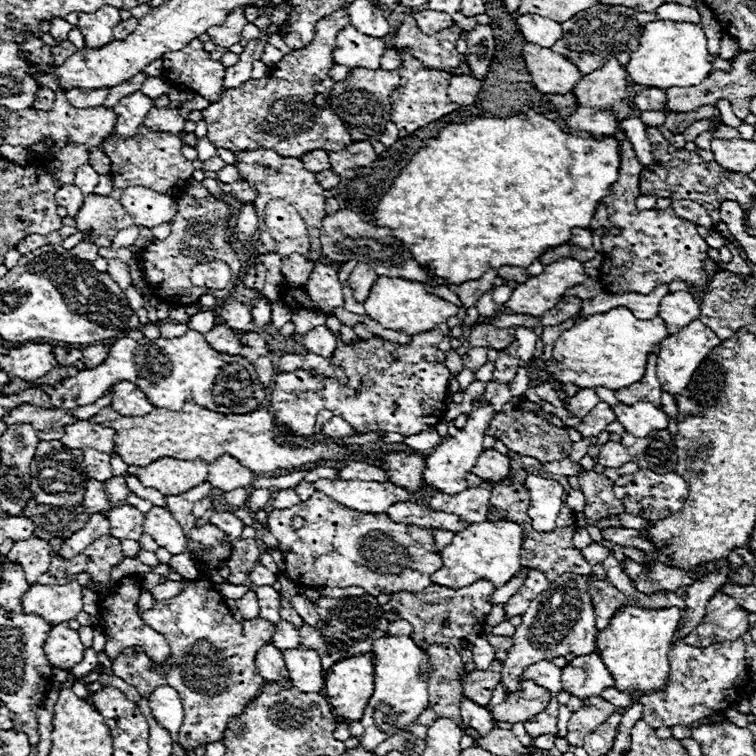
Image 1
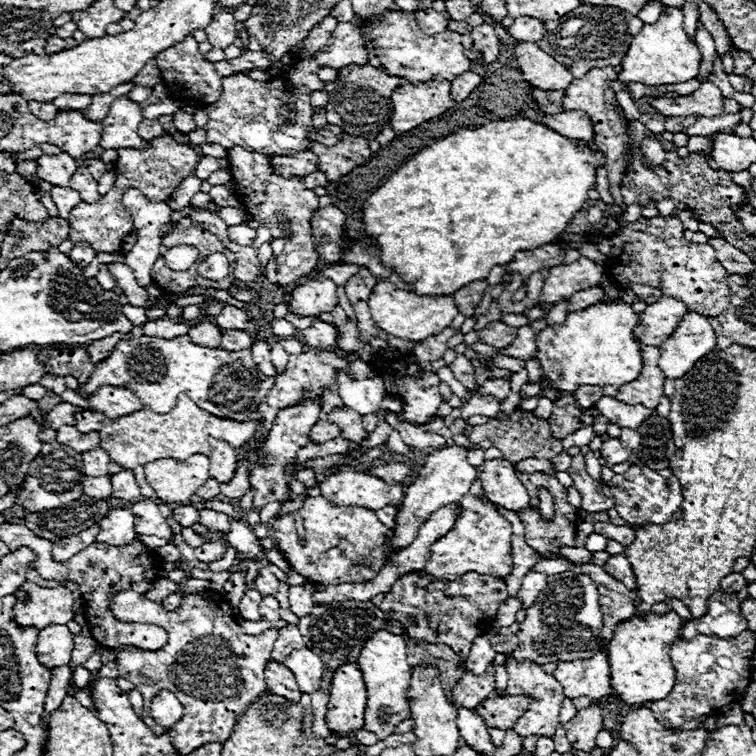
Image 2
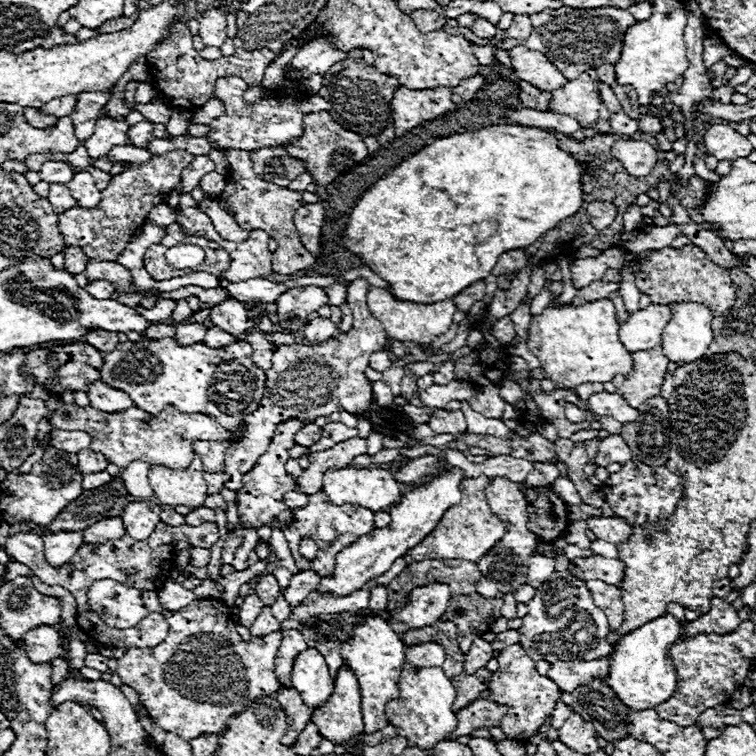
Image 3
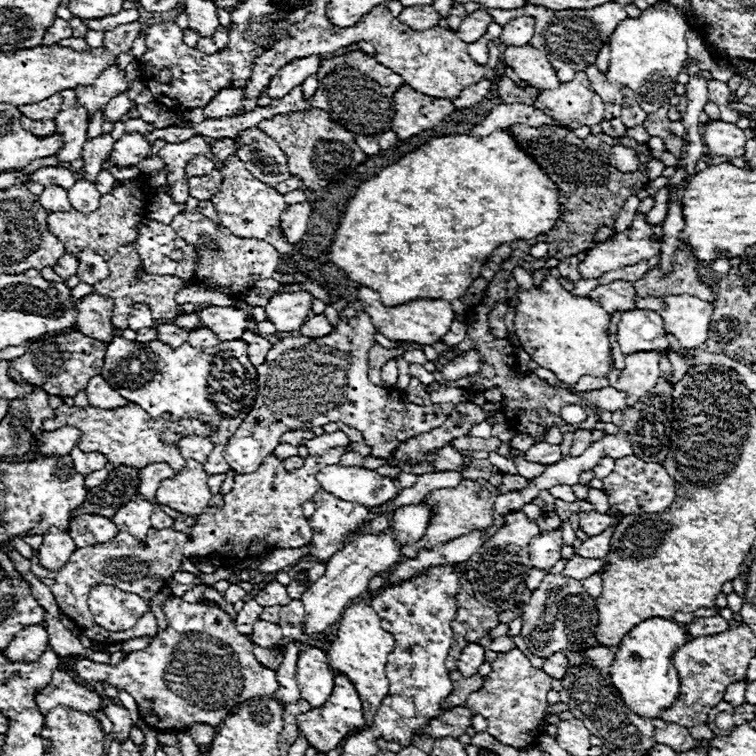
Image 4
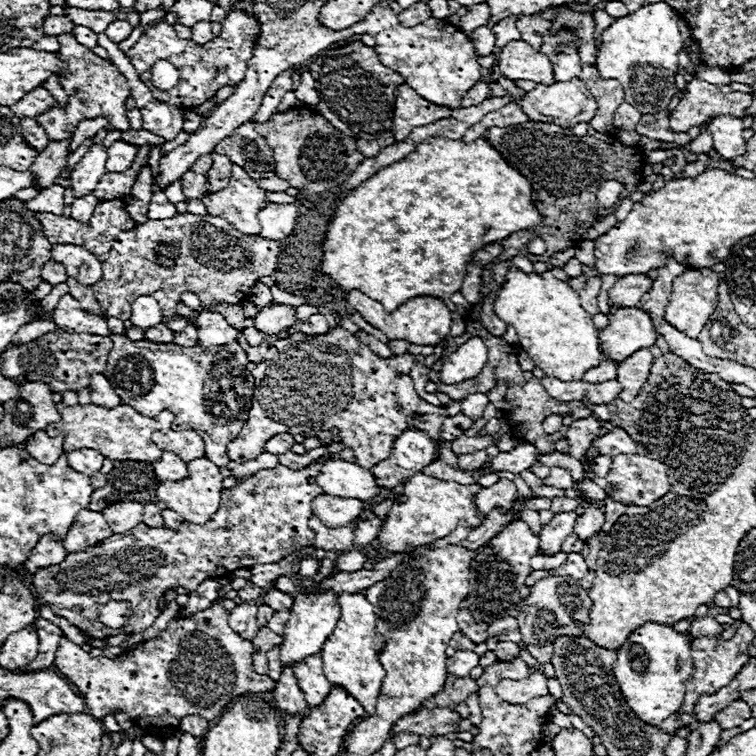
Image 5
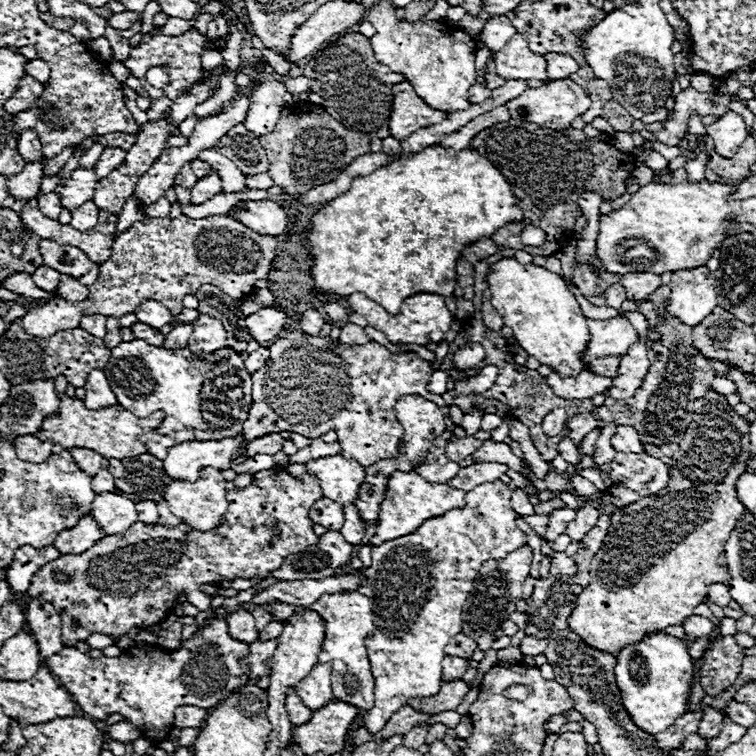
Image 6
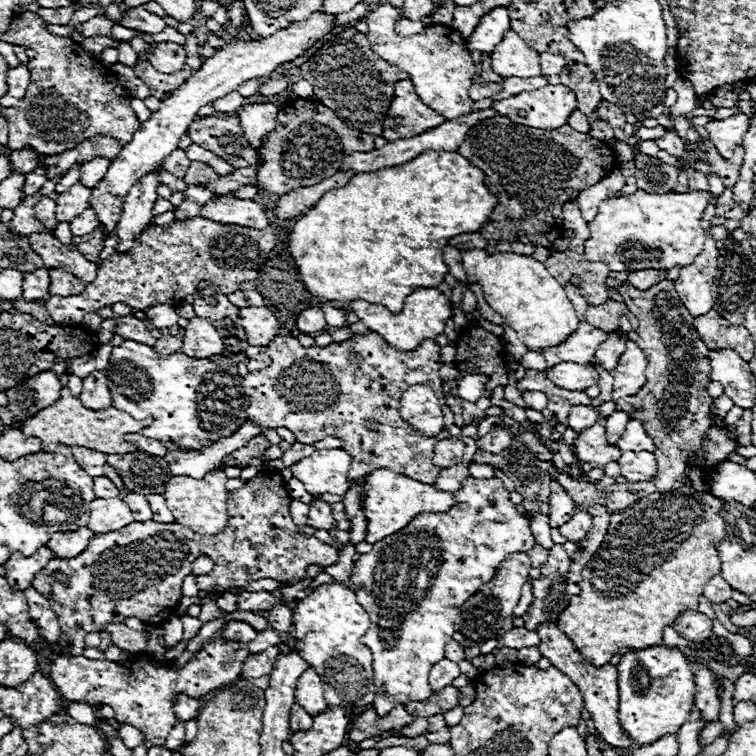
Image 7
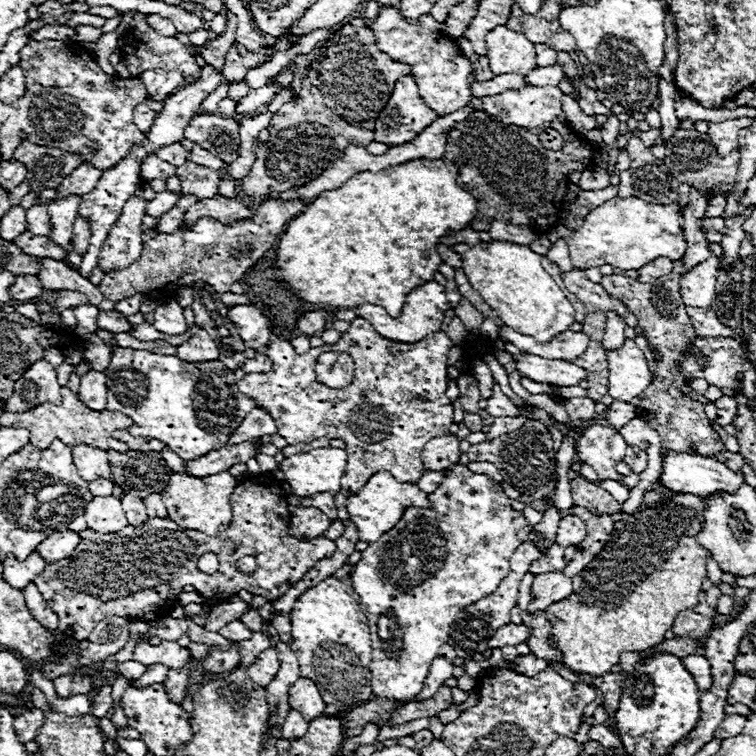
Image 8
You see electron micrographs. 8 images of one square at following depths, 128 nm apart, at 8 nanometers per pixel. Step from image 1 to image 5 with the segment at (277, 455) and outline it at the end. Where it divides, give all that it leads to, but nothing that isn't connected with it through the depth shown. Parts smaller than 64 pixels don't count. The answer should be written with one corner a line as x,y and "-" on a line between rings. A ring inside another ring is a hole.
58,402
56,408
62,414
62,420
58,420
56,424
50,424
44,432
48,436
64,436
66,452
92,448
112,462
114,460
156,462
162,456
162,450
158,450
158,446
150,440
150,434
154,430
162,430
162,422
158,422
158,418
140,416
138,412
134,412
134,408
128,408
128,404
120,404
116,408
98,408
94,404
66,406

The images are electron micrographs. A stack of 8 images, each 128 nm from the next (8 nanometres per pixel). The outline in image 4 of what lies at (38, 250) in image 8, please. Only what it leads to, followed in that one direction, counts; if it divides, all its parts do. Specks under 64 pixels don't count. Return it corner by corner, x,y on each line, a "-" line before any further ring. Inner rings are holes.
88,248
76,252
76,258
78,258
78,272
76,272
76,276
78,276
80,282
84,282
84,284
94,286
94,284
100,282
104,276
110,274
106,260
104,260
102,256
98,256
96,252
88,250

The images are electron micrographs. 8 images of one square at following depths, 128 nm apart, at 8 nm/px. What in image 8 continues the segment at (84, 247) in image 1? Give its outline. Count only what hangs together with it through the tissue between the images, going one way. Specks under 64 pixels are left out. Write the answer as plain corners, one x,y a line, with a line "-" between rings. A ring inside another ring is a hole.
16,276
14,284
10,286
10,296
16,302
28,302
42,294
42,286
36,276

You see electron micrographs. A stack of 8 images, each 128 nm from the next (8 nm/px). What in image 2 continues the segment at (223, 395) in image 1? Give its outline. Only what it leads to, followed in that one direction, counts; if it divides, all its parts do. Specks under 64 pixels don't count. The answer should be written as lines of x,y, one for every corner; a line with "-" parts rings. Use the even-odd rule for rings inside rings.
178,336
172,340
148,338
146,346
136,344
132,340
120,340
112,356
96,364
96,370
92,372
90,382
80,384
78,392
90,398
92,392
102,384
130,388
136,396
140,396
140,402
144,404
144,408
156,414
170,412
176,398
180,394
186,394
202,410
218,418
244,422
252,418
260,402
266,398
268,390
274,384
274,378
268,378
258,370
250,350
230,352
230,350
206,348
206,346
192,344
188,336
-
216,376
222,376
220,382
214,382
-
210,390
212,390
212,400
210,400

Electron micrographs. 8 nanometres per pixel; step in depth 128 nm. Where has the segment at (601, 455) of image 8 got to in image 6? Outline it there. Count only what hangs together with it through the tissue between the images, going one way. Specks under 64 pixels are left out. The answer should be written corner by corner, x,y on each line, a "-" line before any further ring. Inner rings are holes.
600,428
592,430
582,442
580,442
580,452
586,454
586,456
594,456
594,446
596,446
596,440
600,436

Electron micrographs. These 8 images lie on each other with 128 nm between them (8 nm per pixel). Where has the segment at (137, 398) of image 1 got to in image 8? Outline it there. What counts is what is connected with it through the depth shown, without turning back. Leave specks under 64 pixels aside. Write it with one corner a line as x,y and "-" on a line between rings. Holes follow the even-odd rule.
86,372
82,378
80,378
80,390
78,390
78,396
80,400
88,408
92,410
101,411
106,409
108,388
106,386
108,378
106,374
102,372

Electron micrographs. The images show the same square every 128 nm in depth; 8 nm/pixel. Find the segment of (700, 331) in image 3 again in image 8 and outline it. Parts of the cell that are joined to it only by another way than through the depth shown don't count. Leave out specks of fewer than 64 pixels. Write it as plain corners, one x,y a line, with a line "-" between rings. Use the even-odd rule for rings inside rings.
712,254
706,262
700,262
684,276
680,286
682,286
682,300
686,306
708,308
714,302
714,288
720,266
718,262
720,258

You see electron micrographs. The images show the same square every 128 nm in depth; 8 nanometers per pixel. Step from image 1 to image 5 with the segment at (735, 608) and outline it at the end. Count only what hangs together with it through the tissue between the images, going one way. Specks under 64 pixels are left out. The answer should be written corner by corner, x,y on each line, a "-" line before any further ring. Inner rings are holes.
702,616
702,618
694,618
690,622
690,630
688,634
692,634
694,638
700,638
700,636
714,636
718,632
722,632
724,628
710,616

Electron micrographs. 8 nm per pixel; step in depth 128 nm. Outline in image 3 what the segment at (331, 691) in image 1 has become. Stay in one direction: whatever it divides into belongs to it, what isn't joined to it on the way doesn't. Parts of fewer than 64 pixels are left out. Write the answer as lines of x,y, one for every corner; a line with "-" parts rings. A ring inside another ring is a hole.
342,666
334,678
334,692
328,698
328,704
316,708
310,720
316,724
322,738
332,744
342,744
364,732
360,702
358,680
348,666

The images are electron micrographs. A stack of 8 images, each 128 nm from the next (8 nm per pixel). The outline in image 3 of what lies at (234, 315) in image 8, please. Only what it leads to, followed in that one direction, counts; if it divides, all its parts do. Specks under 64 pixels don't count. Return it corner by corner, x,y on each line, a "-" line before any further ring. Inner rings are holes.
306,286
306,288
292,288
278,296
276,310
280,328
288,332
298,332
308,322
308,316
316,312
320,306
326,304
326,294
322,288

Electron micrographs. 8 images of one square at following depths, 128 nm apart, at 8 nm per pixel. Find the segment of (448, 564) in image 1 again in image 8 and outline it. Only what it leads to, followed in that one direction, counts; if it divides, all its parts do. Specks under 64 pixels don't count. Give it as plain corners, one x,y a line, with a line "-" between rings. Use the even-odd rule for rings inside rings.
376,472
368,480
368,484
364,484
364,488
356,496
350,496
346,500
346,510
348,510
350,520
354,522
358,534
360,534
362,542
378,540
384,532
388,532
400,520
400,516
402,516
402,512
404,512
406,506
430,508
432,504
428,500
428,494
422,492
416,484
412,484
412,482
398,482
388,472

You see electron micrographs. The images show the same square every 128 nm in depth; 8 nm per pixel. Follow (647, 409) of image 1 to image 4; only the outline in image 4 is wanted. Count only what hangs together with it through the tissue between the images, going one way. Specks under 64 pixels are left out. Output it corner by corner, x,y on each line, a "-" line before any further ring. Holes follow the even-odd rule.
606,386
606,388
600,388
600,390
592,390
592,392
582,392
582,398
596,406
596,408
602,408
602,410
608,410
608,412
614,412
614,410
624,410
626,408
626,396
624,392
612,388
612,386

